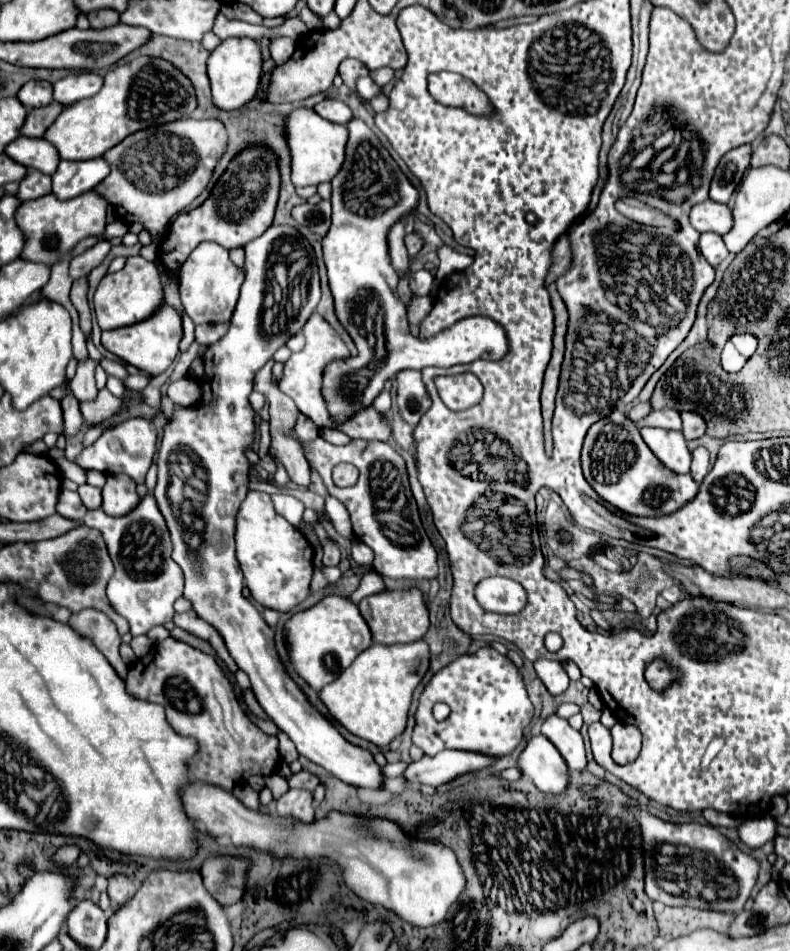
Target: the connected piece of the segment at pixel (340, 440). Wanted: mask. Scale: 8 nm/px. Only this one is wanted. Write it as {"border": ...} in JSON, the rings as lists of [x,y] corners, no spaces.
{"border":[[[332,428],[320,429],[320,436],[324,438],[324,440],[335,445],[346,445],[351,441],[349,436],[337,429]]]}

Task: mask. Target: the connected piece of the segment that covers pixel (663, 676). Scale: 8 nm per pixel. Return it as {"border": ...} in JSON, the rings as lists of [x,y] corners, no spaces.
{"border":[[[654,658],[648,666],[646,666],[646,678],[652,690],[666,690],[666,686],[674,684],[680,680],[680,672],[674,670],[664,658]]]}

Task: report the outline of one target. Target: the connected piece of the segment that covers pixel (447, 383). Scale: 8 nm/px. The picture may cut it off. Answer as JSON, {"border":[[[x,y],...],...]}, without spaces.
{"border":[[[474,374],[440,376],[436,378],[436,388],[450,410],[466,410],[482,400],[482,384]]]}

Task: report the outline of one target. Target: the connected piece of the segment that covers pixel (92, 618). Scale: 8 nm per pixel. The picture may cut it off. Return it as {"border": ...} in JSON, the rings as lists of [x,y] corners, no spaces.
{"border":[[[82,610],[78,614],[70,616],[68,626],[78,632],[80,636],[88,638],[110,662],[110,666],[116,670],[116,674],[124,680],[128,666],[122,662],[118,648],[120,648],[120,634],[116,632],[116,626],[106,618],[106,614],[98,610]]]}

